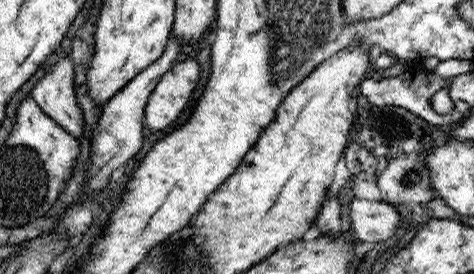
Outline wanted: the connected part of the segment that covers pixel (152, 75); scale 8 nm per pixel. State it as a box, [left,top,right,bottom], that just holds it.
[87,35,184,190]

